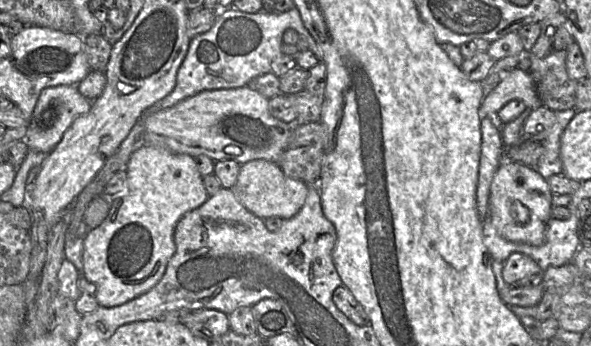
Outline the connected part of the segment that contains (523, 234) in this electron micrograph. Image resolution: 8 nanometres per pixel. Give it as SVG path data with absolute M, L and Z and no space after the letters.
M502 161L490 187L490 221L498 234L509 241L539 246L545 241L548 220L551 218L552 197L546 179L536 168L520 162Z

